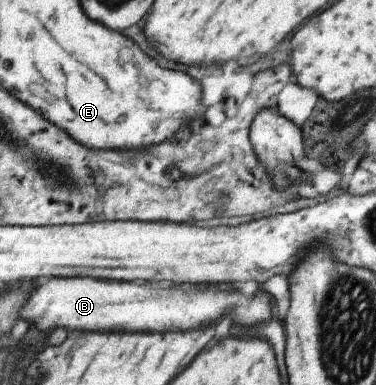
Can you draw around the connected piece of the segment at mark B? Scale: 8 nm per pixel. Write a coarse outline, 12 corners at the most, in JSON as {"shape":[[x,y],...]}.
{"shape":[[48,279],[40,331],[188,331],[272,313],[264,291]]}

